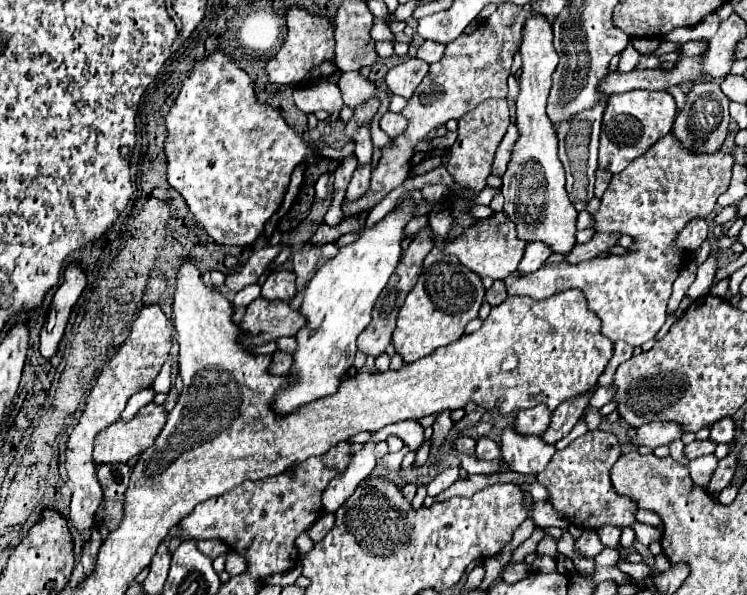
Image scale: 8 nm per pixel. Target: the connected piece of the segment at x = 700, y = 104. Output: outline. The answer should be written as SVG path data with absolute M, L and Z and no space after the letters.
M703 81L695 83L691 91L687 93L683 109L677 113L673 121L671 133L677 137L683 149L691 153L717 153L727 137L727 125L729 125L729 99L721 91L717 83Z

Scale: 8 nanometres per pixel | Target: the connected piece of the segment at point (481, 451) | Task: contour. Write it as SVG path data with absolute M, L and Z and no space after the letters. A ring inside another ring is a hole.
M479 437L477 439L477 457L483 461L493 461L497 459L499 453L499 443L493 441L491 437Z

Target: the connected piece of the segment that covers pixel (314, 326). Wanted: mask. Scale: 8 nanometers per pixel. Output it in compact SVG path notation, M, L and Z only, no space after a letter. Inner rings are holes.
M405 199L379 223L373 227L363 227L359 231L359 239L341 247L339 253L333 259L327 259L307 283L305 299L299 307L299 311L307 317L307 325L295 335L299 345L293 353L295 363L289 371L297 377L297 381L273 401L279 415L291 413L309 401L333 395L337 391L341 377L353 365L357 337L369 325L373 305L403 257L401 243L405 239L405 225L415 217L415 211L415 201Z

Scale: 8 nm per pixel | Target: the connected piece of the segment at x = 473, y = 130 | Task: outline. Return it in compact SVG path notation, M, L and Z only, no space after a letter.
M507 99L483 101L481 105L477 105L469 113L465 113L465 117L459 121L459 129L457 129L459 137L451 147L451 157L447 163L447 171L455 177L455 181L461 187L471 189L471 191L481 191L485 187L485 179L491 173L491 161L495 155L495 149L497 149L499 141L503 139L507 127L509 127Z

